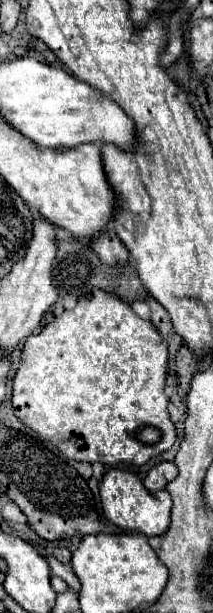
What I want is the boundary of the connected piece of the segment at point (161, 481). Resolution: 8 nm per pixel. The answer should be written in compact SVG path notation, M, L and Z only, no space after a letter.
M164 461L164 463L160 463L160 465L156 465L156 467L150 469L150 473L148 473L146 479L144 479L144 487L146 487L148 491L160 491L160 489L164 489L176 475L178 475L178 467L174 467L174 463Z

